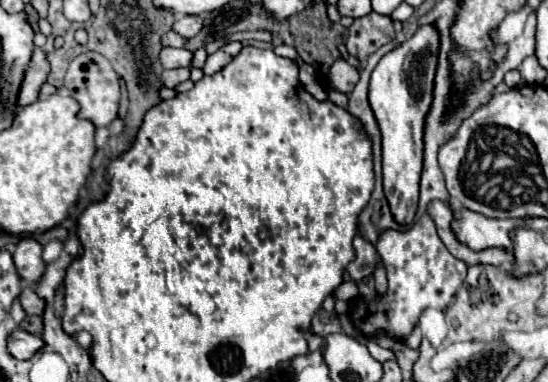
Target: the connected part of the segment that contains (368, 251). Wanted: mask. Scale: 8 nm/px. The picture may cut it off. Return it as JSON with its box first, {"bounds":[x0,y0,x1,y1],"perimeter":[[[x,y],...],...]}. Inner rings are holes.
{"bounds":[348,232,378,282],"perimeter":[[[358,232],[356,238],[354,238],[354,260],[348,264],[348,272],[350,272],[350,278],[356,282],[356,280],[362,280],[364,276],[372,274],[374,268],[376,268],[376,260],[378,260],[378,254],[376,254],[376,248]]]}

